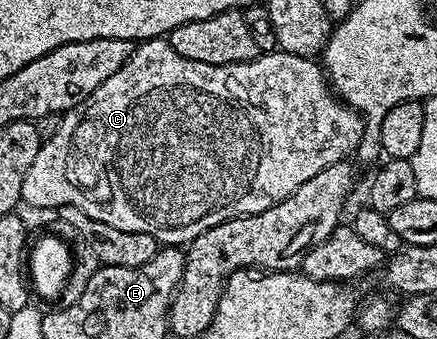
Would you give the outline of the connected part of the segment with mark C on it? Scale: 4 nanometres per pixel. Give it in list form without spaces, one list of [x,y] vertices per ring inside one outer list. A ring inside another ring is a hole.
[[[166,38],[149,39],[136,46],[129,61],[125,61],[125,65],[121,65],[121,69],[117,69],[117,73],[113,73],[105,85],[98,87],[90,97],[81,101],[81,105],[63,115],[61,129],[57,129],[53,137],[40,142],[37,157],[33,157],[33,165],[29,165],[29,173],[25,173],[25,181],[21,185],[22,202],[56,209],[76,207],[89,213],[93,221],[113,225],[113,229],[149,233],[149,237],[161,245],[186,245],[205,233],[205,229],[213,229],[213,225],[241,219],[245,215],[256,215],[285,201],[285,197],[305,185],[309,177],[317,177],[321,169],[329,169],[329,165],[354,156],[362,139],[362,131],[363,116],[335,94],[324,68],[314,58],[276,49],[244,63],[205,65],[205,61],[189,61],[189,57],[181,57],[181,53],[177,53]]]

